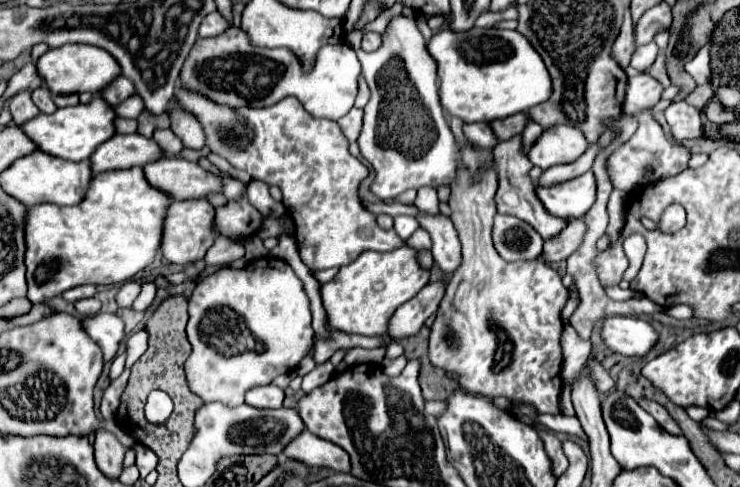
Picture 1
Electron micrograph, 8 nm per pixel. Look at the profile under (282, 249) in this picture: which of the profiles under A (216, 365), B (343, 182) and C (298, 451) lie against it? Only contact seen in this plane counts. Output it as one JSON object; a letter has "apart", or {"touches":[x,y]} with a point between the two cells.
{"A":{"touches":[286,263]},"B":{"touches":[300,256]},"C":"apart"}

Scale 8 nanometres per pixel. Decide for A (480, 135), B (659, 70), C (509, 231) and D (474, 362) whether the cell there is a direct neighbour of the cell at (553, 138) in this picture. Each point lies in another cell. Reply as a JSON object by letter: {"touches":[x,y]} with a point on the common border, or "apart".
{"A":"apart","B":"apart","C":"apart","D":"apart"}

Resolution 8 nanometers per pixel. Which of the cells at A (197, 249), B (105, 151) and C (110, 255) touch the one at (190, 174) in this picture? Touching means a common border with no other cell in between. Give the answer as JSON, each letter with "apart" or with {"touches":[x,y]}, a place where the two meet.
{"A":{"touches":[188,199]},"B":{"touches":[153,160]},"C":{"touches":[154,186]}}

